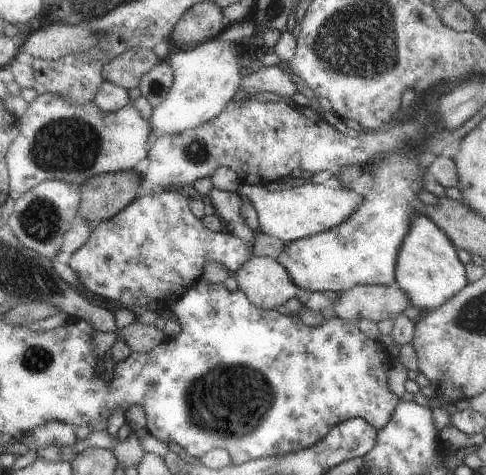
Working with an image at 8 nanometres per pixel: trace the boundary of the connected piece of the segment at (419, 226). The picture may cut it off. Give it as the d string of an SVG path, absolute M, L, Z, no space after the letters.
M417 211L398 249L394 270L395 283L408 295L411 305L428 313L443 305L469 282L465 264L458 259L451 240L424 213Z

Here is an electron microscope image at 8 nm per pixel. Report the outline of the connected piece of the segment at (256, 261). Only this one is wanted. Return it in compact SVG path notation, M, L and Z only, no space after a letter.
M252 256L236 271L239 289L259 309L274 311L297 296L298 288L286 269L268 256Z

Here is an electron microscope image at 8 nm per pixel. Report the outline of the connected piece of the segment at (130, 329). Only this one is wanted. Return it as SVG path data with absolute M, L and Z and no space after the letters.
M136 320L118 330L117 336L126 341L134 352L139 353L149 353L167 339L164 331L155 324L145 325Z

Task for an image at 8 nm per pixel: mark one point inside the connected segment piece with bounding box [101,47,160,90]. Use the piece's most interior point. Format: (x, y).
(125, 70)

